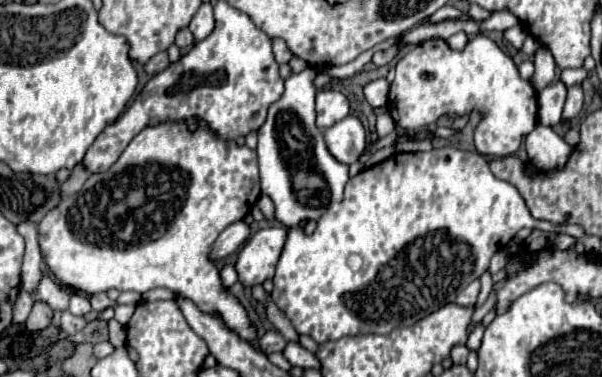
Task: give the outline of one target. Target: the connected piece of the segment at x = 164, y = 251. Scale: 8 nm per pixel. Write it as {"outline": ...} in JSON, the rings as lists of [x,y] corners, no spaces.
{"outline":[[[197,119],[197,127],[195,131],[191,131],[187,127],[187,123],[183,121],[163,121],[159,125],[147,125],[137,137],[133,137],[133,141],[129,143],[129,147],[121,153],[121,157],[103,173],[91,173],[89,179],[85,181],[83,189],[65,197],[59,207],[55,207],[55,211],[49,211],[41,223],[39,223],[39,247],[43,253],[43,261],[49,267],[49,271],[53,273],[53,277],[57,281],[61,281],[63,285],[75,289],[75,291],[83,291],[83,293],[101,293],[101,291],[109,291],[109,289],[117,289],[117,291],[137,291],[137,293],[145,293],[149,289],[155,287],[167,287],[171,291],[181,293],[183,297],[191,299],[195,305],[199,305],[203,311],[207,313],[219,313],[223,317],[223,321],[227,323],[229,329],[237,331],[241,339],[251,341],[255,339],[255,329],[247,323],[247,313],[241,307],[241,303],[221,287],[221,277],[217,267],[209,261],[209,249],[215,243],[215,239],[219,237],[219,233],[235,223],[241,221],[251,207],[255,205],[255,201],[259,199],[261,191],[259,191],[259,173],[257,173],[257,153],[253,149],[249,149],[247,145],[237,145],[235,141],[223,141],[215,135],[215,131],[211,131],[211,127],[207,127],[207,123],[203,123],[201,119]]]}

